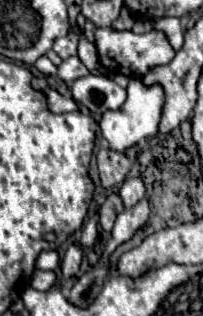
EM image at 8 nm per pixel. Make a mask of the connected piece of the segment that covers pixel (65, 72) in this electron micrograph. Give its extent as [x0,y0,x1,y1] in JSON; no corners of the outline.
[58,56,90,84]

